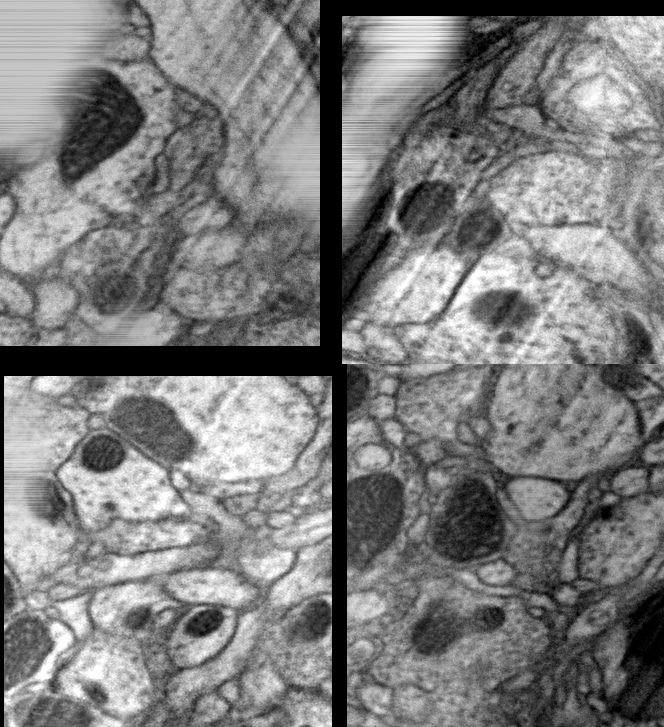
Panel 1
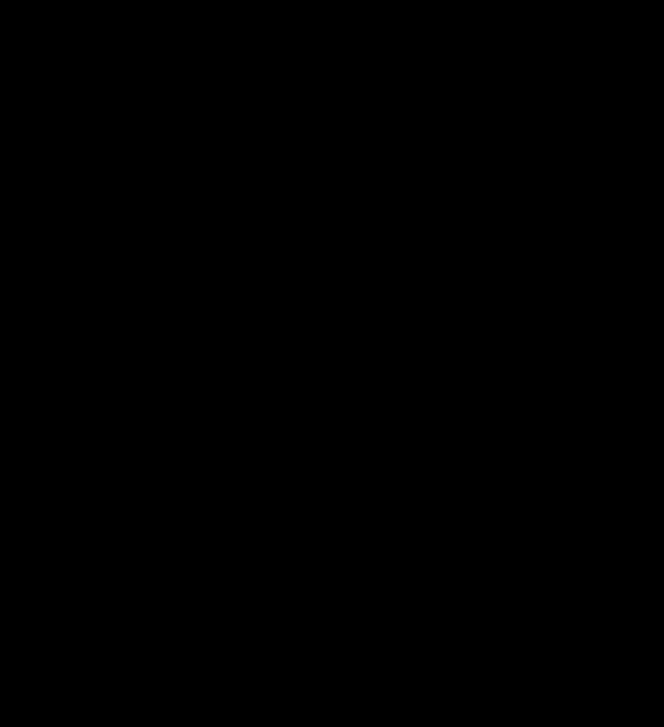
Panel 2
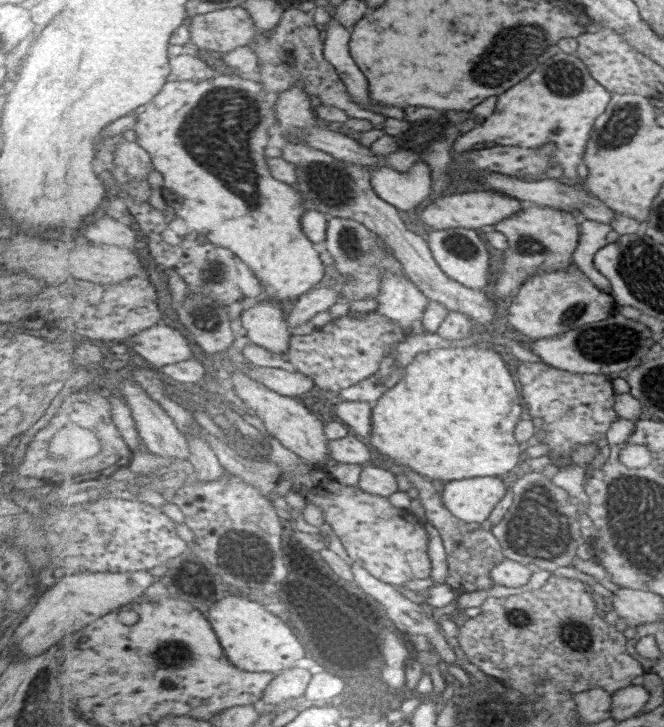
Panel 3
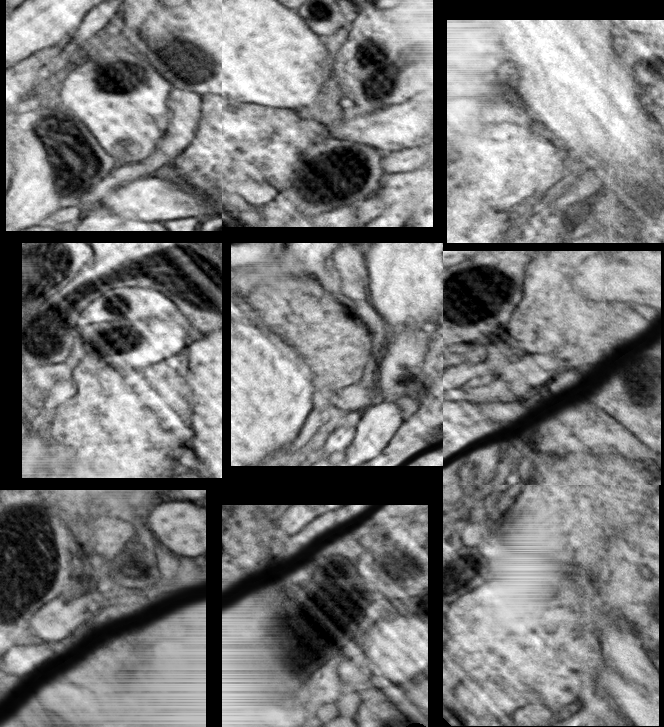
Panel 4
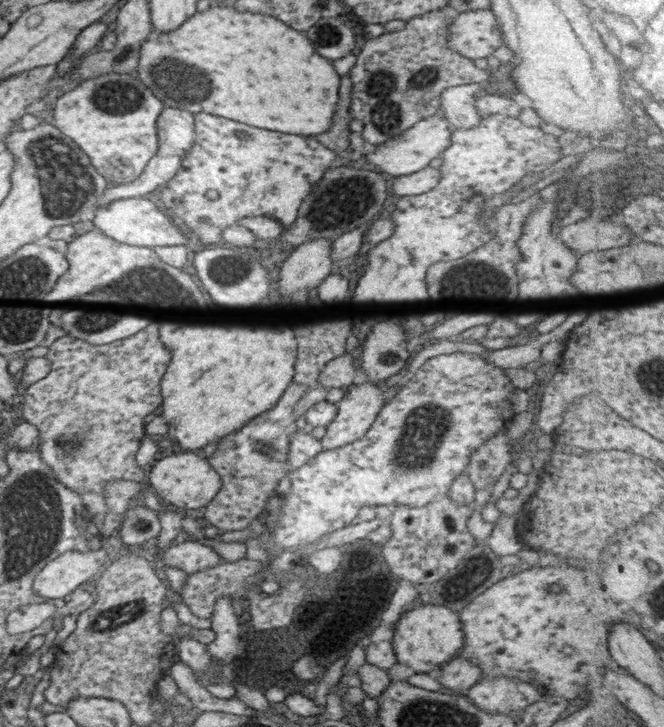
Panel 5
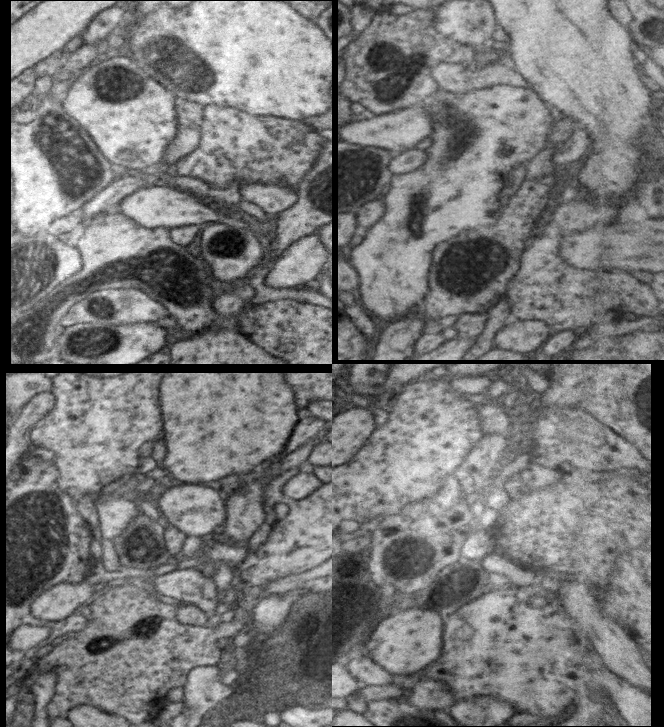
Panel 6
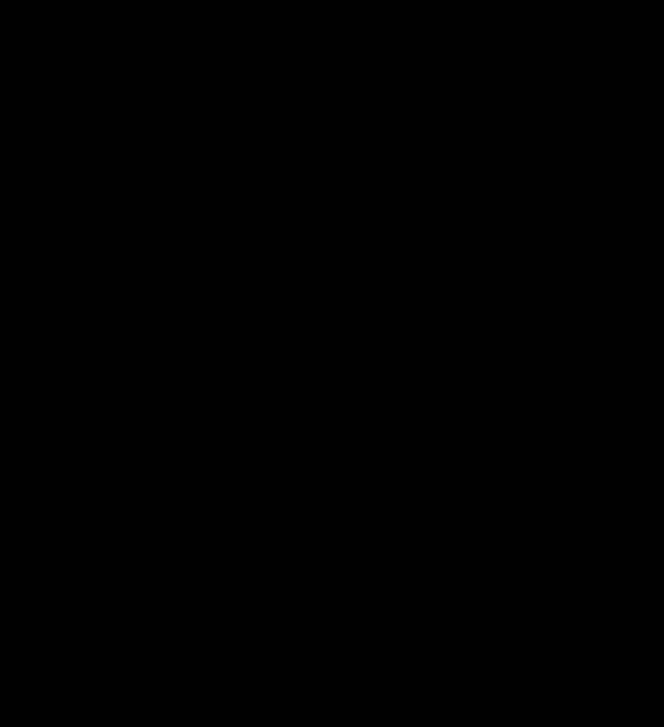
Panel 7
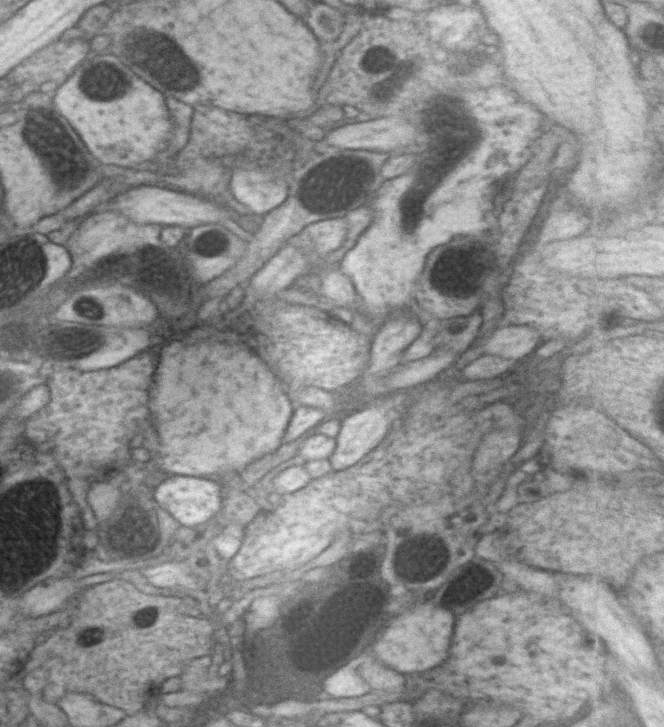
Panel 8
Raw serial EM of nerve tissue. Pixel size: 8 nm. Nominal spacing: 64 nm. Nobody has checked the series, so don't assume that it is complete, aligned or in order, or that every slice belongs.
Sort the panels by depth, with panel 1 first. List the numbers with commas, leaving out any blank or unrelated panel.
1, 3, 8, 6, 4, 5

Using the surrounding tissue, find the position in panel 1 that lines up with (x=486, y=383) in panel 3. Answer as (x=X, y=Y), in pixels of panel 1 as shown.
(x=523, y=383)

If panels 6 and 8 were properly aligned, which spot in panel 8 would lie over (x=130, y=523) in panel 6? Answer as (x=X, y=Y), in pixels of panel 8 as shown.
(x=125, y=514)

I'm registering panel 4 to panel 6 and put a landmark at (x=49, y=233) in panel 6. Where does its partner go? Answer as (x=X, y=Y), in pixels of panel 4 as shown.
(x=46, y=224)

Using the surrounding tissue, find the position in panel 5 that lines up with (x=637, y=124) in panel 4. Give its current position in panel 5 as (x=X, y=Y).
(x=624, y=109)

